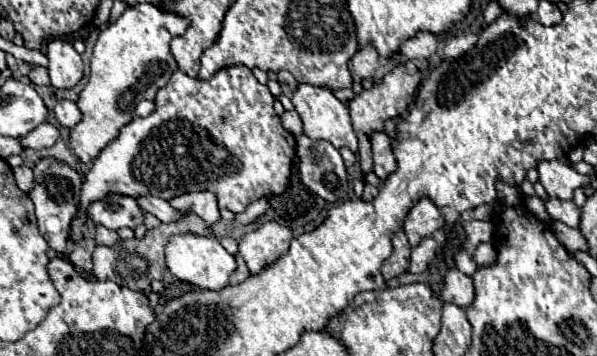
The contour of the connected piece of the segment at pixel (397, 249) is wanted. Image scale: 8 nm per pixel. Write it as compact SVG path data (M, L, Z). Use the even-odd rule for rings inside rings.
M401 229L393 237L393 255L381 267L381 275L385 277L385 281L389 281L393 277L399 277L399 275L403 275L407 271L407 267L409 267L409 251L411 251L411 245L407 241L405 231Z

